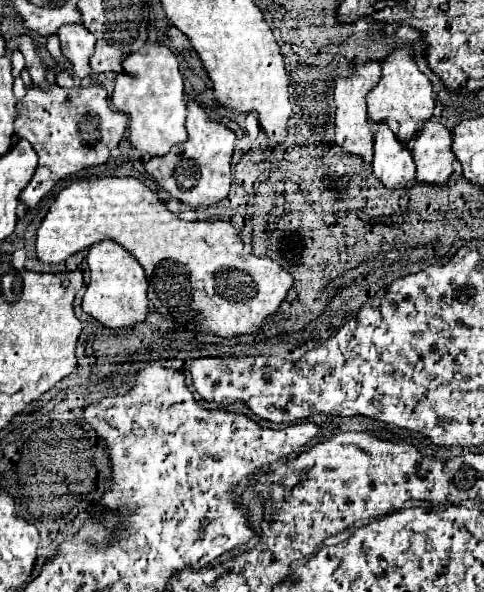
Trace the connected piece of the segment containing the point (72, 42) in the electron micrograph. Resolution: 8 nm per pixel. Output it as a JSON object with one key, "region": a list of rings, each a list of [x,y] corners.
{"region":[[[63,24],[57,36],[61,40],[61,52],[73,64],[73,74],[77,78],[91,76],[93,72],[89,68],[89,56],[93,52],[95,36],[83,24]]]}

